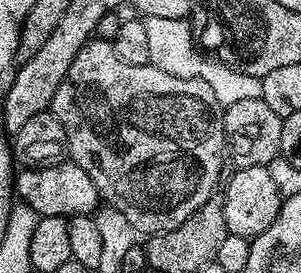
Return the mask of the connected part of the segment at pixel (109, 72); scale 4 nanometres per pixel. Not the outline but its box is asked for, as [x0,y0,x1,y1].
[52,40,228,236]

